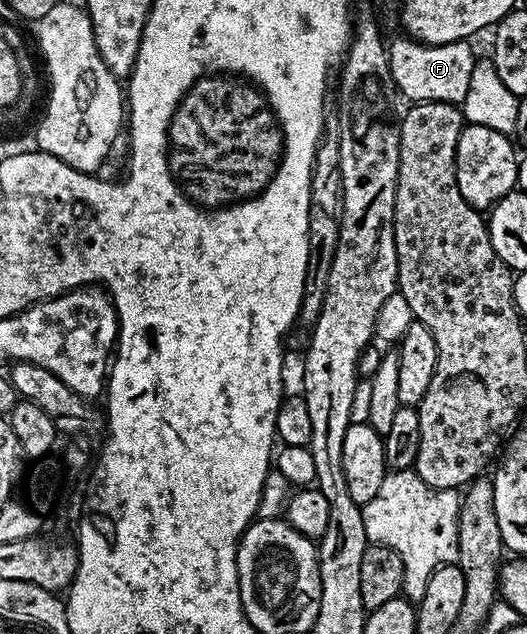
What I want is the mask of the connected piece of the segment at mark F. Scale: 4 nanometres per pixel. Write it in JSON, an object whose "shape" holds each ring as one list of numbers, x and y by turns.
{"shape":[[405,35,390,40,389,70,394,88,407,98,408,102,441,101,456,105,464,104,470,90,471,71,477,62,472,45,468,40,451,44,425,45]]}

